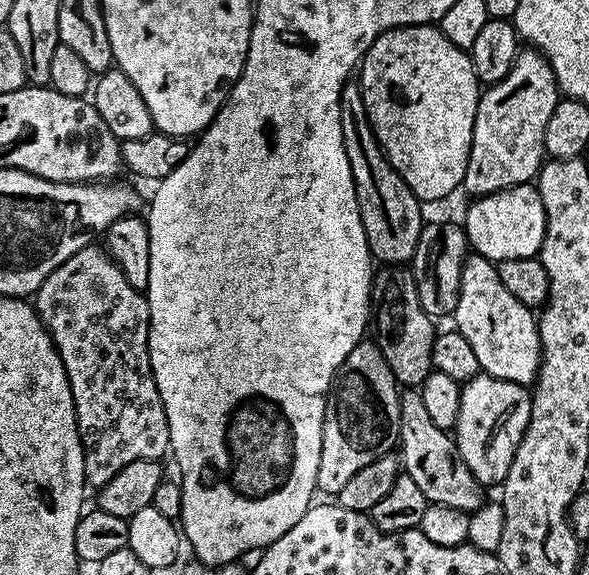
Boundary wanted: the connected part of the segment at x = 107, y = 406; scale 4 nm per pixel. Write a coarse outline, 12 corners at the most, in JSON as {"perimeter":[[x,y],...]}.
{"perimeter":[[105,247],[32,303],[64,362],[86,483],[161,461],[150,307]]}

